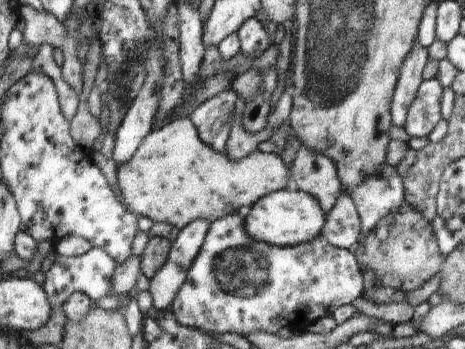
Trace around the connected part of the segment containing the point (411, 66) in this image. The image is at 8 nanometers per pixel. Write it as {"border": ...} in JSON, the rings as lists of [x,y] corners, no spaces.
{"border":[[[417,40],[410,49],[408,56],[400,67],[399,77],[394,89],[390,107],[391,124],[404,126],[408,107],[416,96],[416,91],[422,80],[422,70],[428,62],[428,49]]]}

